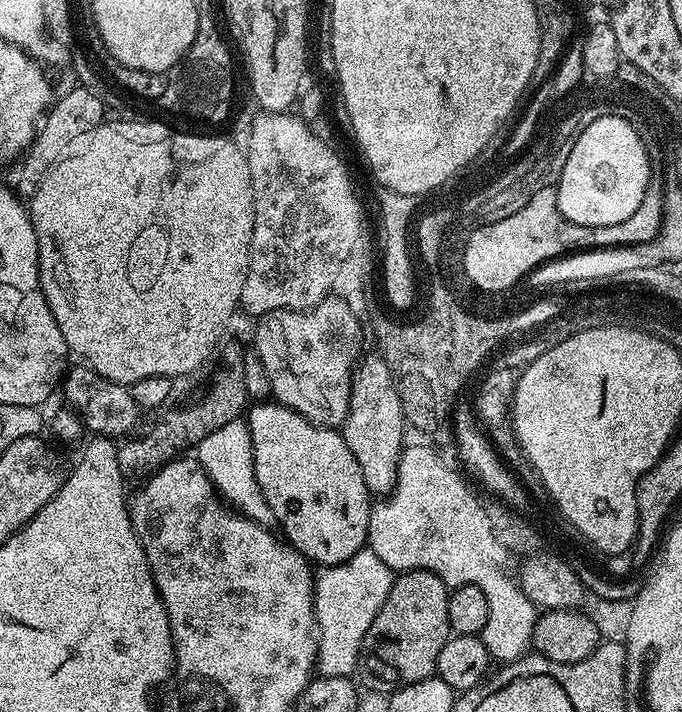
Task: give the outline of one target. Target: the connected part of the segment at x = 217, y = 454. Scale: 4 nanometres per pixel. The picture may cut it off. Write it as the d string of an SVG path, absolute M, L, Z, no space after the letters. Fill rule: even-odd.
M247 419L226 422L224 426L218 426L213 432L206 434L206 438L202 438L200 443L195 445L194 456L199 460L202 470L208 475L217 492L237 512L266 529L271 529L276 524L274 510L266 506L266 498L262 498L262 490L254 474L254 454Z

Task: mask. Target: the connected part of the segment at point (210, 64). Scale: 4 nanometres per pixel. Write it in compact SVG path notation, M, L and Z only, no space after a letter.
M206 6L198 7L198 18L200 21L198 30L194 34L194 42L191 43L187 54L165 75L166 89L160 95L158 104L168 112L194 120L222 122L232 108L234 94L232 58L224 42L225 33L222 28L222 33L220 33L220 28L216 25L211 10Z

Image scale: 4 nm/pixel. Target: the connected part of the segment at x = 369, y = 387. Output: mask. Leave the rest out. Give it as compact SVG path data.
M377 353L365 355L353 369L350 392L350 406L340 433L346 446L362 469L362 478L368 491L374 496L391 495L397 482L397 464L403 452L404 408L398 398L392 372L384 358Z

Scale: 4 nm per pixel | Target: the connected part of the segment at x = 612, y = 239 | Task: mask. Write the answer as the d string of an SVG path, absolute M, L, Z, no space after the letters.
M657 179L648 182L638 210L634 210L626 222L616 222L614 226L582 226L578 222L570 222L556 208L555 187L541 188L532 195L530 202L526 202L526 206L511 214L510 218L476 233L476 239L468 248L468 272L472 272L472 280L476 280L476 284L484 284L484 288L503 288L511 284L516 276L533 272L540 265L559 260L562 254L585 245L622 248L650 242L661 226L665 183L666 180Z

